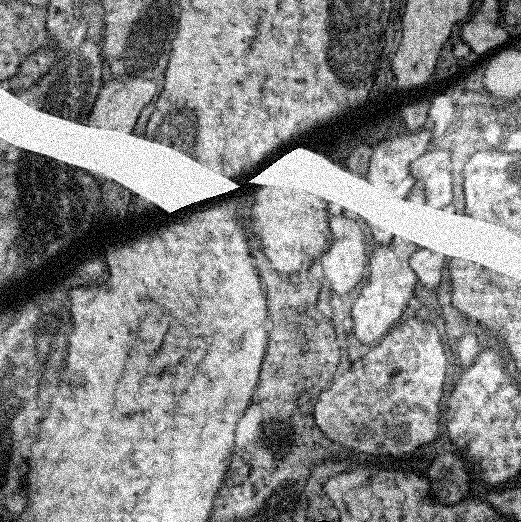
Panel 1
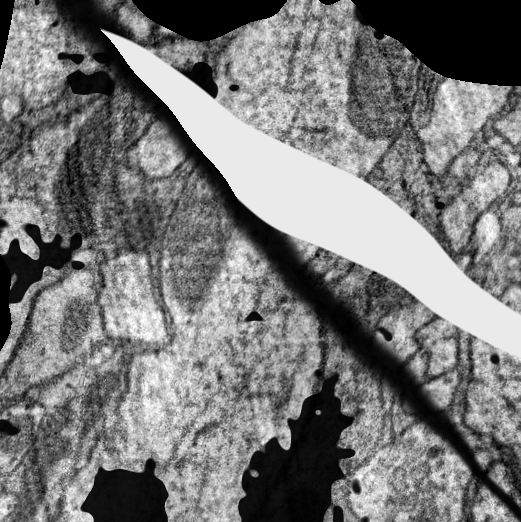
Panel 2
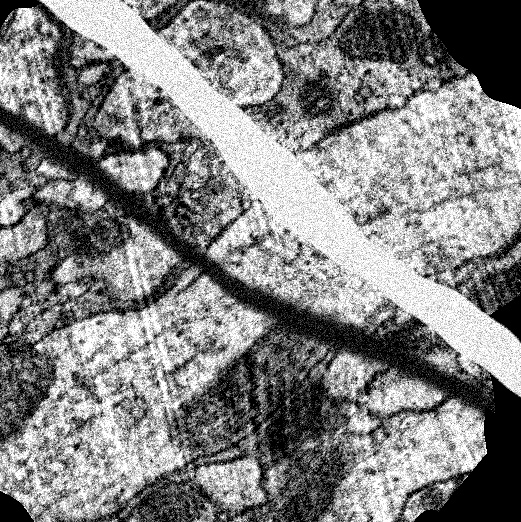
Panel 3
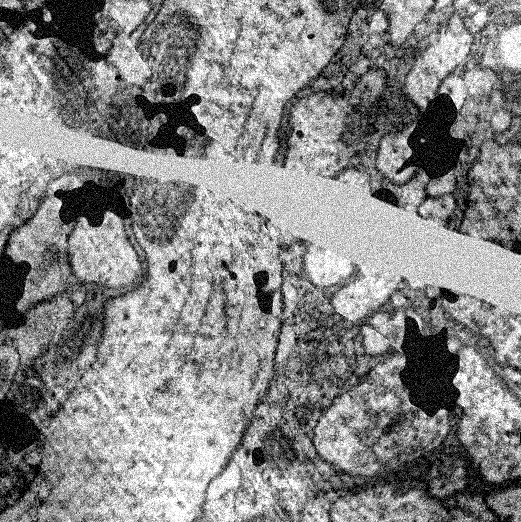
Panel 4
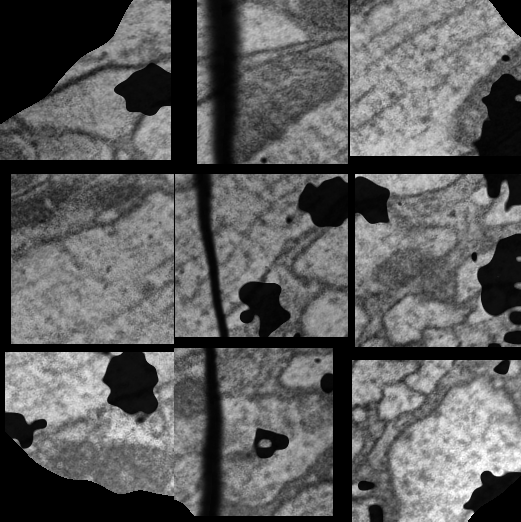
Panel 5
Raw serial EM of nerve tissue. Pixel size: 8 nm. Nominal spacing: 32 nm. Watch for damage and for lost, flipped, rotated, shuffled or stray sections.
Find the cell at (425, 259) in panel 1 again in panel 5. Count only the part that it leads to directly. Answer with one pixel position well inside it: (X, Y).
(397, 399)

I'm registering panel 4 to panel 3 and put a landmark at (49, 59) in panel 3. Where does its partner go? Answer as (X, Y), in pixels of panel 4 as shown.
(492, 339)

